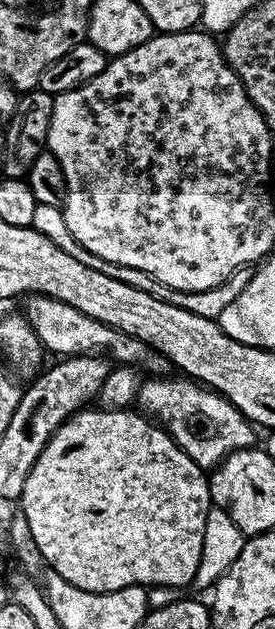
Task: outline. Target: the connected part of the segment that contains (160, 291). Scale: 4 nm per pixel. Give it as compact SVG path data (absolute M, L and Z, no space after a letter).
M37 204L32 228L35 232L47 236L47 240L51 240L51 244L56 244L58 248L63 248L63 252L67 252L67 256L75 256L75 260L79 260L82 264L87 264L87 268L95 268L95 272L103 272L103 276L112 276L114 280L123 280L123 284L131 284L131 288L139 288L139 292L147 292L147 296L155 296L155 300L170 302L187 312L195 312L195 316L203 316L214 320L217 320L220 313L223 312L223 308L226 308L227 304L231 304L243 292L247 284L250 284L255 271L253 266L239 268L235 272L231 272L231 276L227 276L227 280L223 280L223 284L219 284L215 288L207 288L203 292L172 290L163 284L159 284L159 280L155 280L147 272L139 272L139 268L123 268L123 264L111 264L107 260L87 252L87 248L80 246L75 240L75 236L71 236L71 232L67 228L65 211L62 207L52 206L51 204Z

